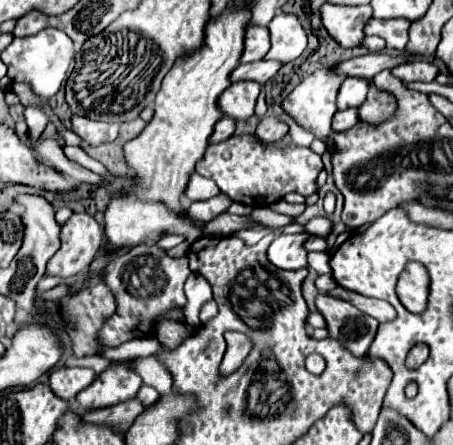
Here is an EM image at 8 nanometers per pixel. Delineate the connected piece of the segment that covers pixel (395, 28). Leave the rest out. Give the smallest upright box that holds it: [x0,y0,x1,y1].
[364,18,410,50]

